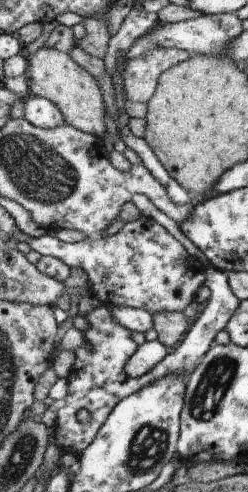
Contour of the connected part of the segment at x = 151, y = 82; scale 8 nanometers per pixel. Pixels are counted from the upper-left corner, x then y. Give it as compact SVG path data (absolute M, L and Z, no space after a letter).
M157 47L125 61L122 71L124 96L129 102L147 102L157 79L173 65L183 62L190 54L183 49Z

